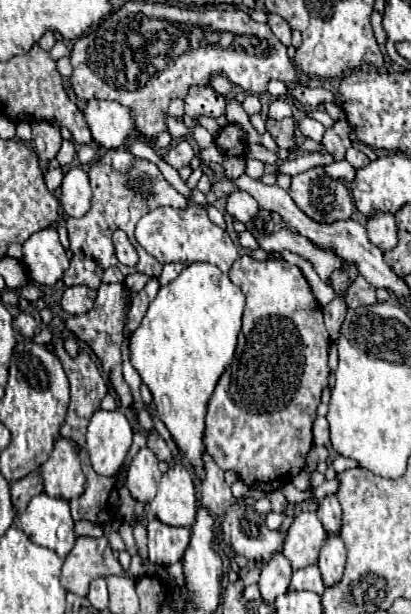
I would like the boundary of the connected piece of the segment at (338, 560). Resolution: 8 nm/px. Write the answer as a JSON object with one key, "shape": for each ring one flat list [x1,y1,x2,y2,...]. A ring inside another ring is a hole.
{"shape":[[337,533,327,535,325,545,321,547,321,553,319,553,319,561,317,561,325,585,333,585,337,583,337,579,341,579,345,557,347,557,347,551,345,551,345,543,341,535]]}

